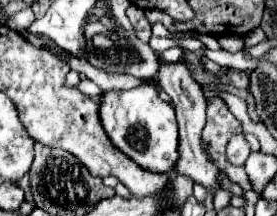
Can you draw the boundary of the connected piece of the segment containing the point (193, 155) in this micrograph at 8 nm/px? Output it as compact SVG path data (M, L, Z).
M159 58L159 72L157 72L157 82L159 88L165 90L175 106L177 112L177 122L179 122L179 160L175 162L173 174L175 176L187 176L191 180L195 180L197 184L209 188L209 190L219 190L217 184L217 166L211 164L203 152L203 140L201 140L201 130L205 126L205 108L207 108L207 100L203 94L203 88L199 82L195 82L195 78L191 76L189 68L183 62L161 62Z

